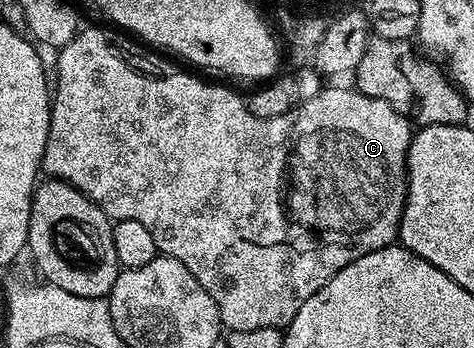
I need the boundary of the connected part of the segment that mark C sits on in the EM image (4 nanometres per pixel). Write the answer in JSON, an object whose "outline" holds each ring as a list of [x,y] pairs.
{"outline":[[[85,25],[83,29],[76,33],[74,40],[70,40],[70,44],[59,47],[57,53],[60,55],[56,58],[56,74],[54,70],[54,97],[52,98],[52,115],[50,116],[48,139],[44,149],[43,173],[48,178],[58,178],[60,181],[69,182],[74,188],[78,188],[90,201],[98,204],[98,208],[102,208],[102,212],[108,215],[109,219],[116,222],[138,220],[138,224],[143,224],[150,231],[150,236],[154,236],[157,251],[163,257],[173,258],[182,264],[186,264],[186,268],[190,268],[190,276],[194,276],[194,280],[198,280],[198,284],[202,284],[202,288],[206,288],[206,292],[210,292],[210,300],[214,300],[214,304],[218,304],[220,320],[225,331],[266,328],[267,326],[286,328],[292,323],[294,316],[298,316],[298,308],[302,308],[302,304],[306,304],[306,300],[310,300],[310,296],[314,296],[314,292],[318,292],[318,288],[325,286],[338,271],[346,268],[346,264],[354,264],[354,260],[358,260],[370,252],[378,252],[397,241],[400,233],[402,212],[408,195],[408,149],[412,143],[414,126],[409,119],[398,113],[393,106],[386,104],[386,100],[374,100],[374,96],[366,96],[355,88],[343,90],[340,86],[332,86],[329,90],[328,87],[321,88],[313,98],[300,103],[299,106],[295,106],[290,112],[286,112],[282,116],[259,118],[251,114],[248,110],[247,101],[243,97],[239,98],[234,91],[227,90],[224,86],[215,86],[212,82],[203,82],[202,79],[195,78],[194,75],[187,74],[184,70],[172,70],[171,64],[167,62],[167,60],[169,61],[167,57],[164,57],[165,59],[151,58],[150,55],[143,54],[140,50],[131,50],[128,46],[116,47],[115,40],[108,38],[106,31],[99,30],[96,26],[87,26]]]}

